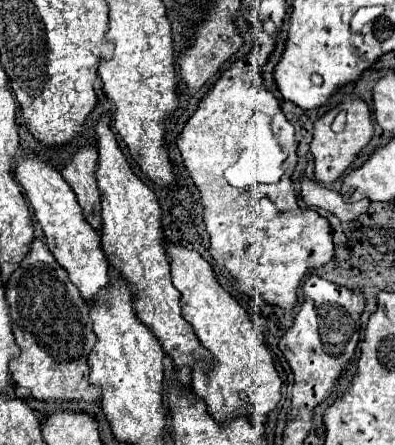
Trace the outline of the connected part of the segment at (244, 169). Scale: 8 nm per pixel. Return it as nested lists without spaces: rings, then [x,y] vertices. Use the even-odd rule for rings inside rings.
[[[231,67],[223,71],[219,81],[213,83],[213,87],[199,101],[195,113],[187,119],[183,131],[179,133],[177,147],[185,169],[201,195],[203,223],[211,237],[211,255],[217,265],[227,269],[247,295],[261,295],[267,303],[291,309],[297,303],[297,287],[301,279],[313,269],[329,263],[333,257],[333,243],[329,237],[331,225],[317,211],[299,205],[291,181],[297,165],[295,149],[287,151],[289,157],[281,151],[275,137],[271,137],[273,131],[269,129],[269,117],[273,119],[273,131],[295,131],[281,113],[279,101],[265,89],[261,73],[253,69],[247,77],[243,77],[241,67]],[[279,163],[283,163],[283,175],[279,175]]]

